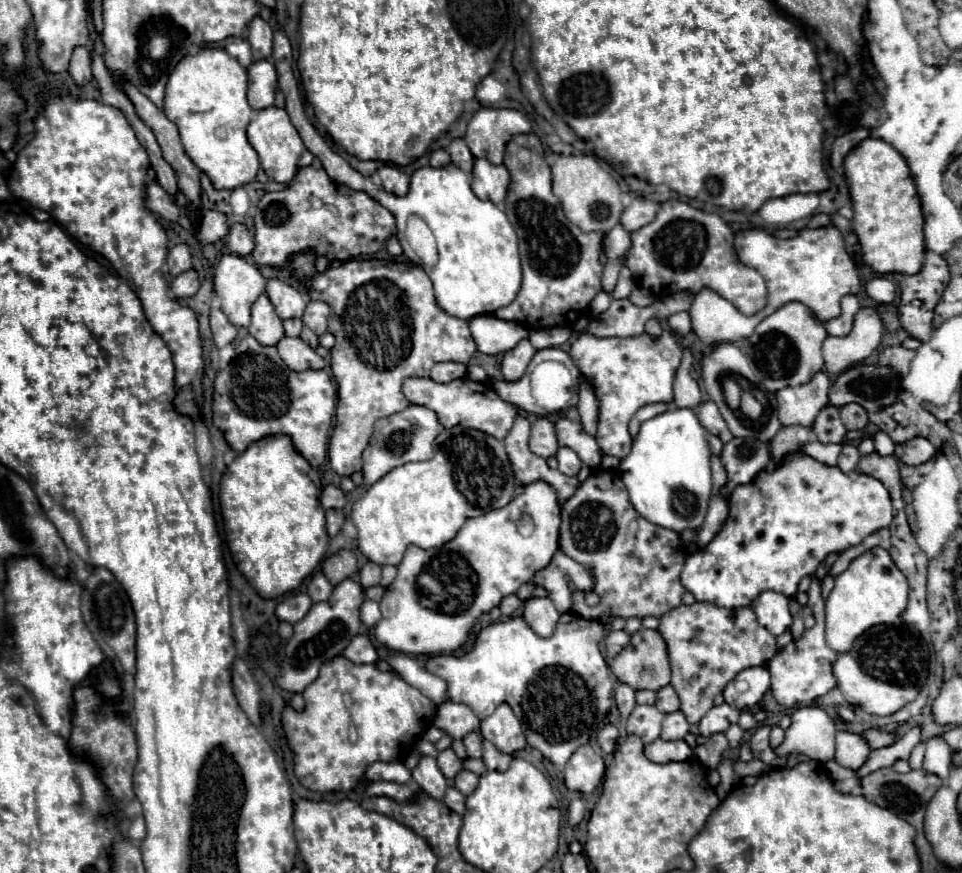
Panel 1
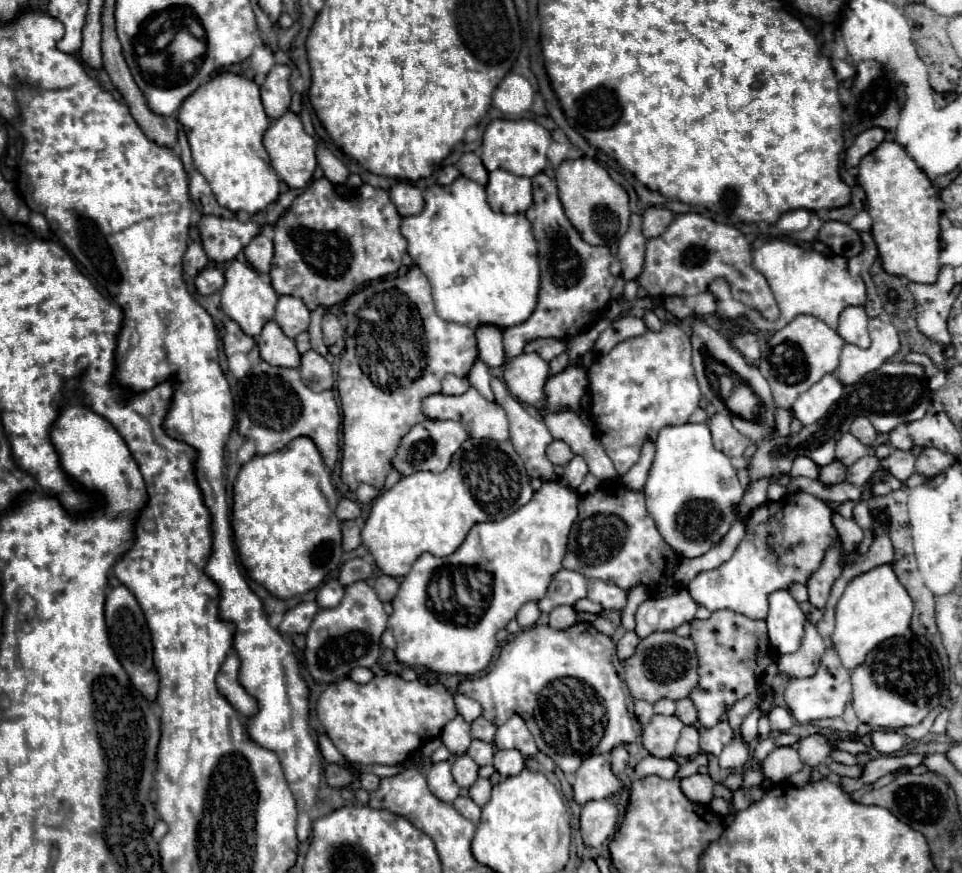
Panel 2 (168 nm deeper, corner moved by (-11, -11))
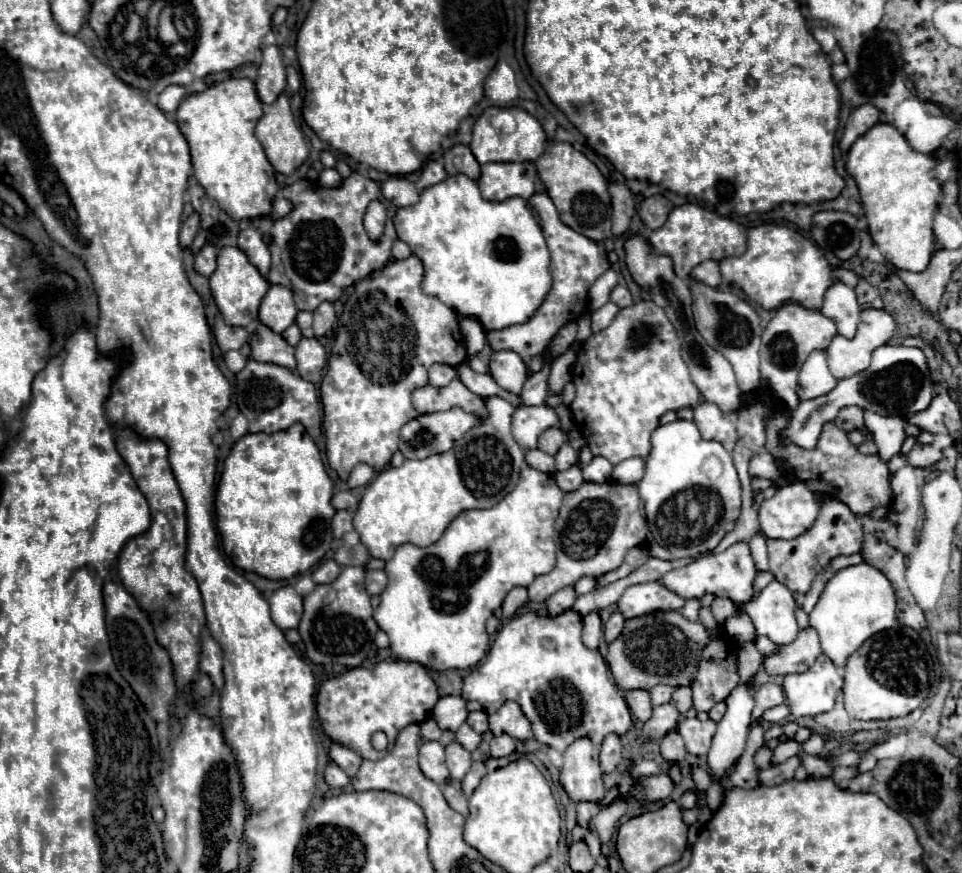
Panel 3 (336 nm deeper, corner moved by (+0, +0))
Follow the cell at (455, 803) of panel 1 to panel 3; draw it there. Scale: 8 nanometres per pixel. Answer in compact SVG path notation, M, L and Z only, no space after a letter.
M445 784L443 794L445 794L445 800L449 802L449 806L453 810L457 810L463 816L467 816L467 796L463 794L461 788L455 788L453 784Z

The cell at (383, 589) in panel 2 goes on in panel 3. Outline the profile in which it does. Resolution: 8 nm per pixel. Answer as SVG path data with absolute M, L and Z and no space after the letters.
M373 570L367 572L367 580L365 580L365 590L373 596L373 594L381 594L387 586L387 574L383 570Z

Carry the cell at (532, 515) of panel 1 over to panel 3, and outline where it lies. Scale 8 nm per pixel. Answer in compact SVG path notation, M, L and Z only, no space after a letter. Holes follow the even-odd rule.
M525 464L525 466L523 466L523 472L521 472L521 476L519 476L519 484L515 486L515 490L509 492L509 494L505 496L505 500L501 500L499 504L495 504L495 508L461 512L461 514L447 526L447 530L443 532L443 536L441 536L435 544L431 544L431 546L425 546L425 548L419 548L419 546L413 546L413 544L403 544L403 546L399 546L399 548L395 550L395 556L385 564L385 572L387 572L389 584L387 584L387 588L385 588L383 594L381 594L381 604L379 604L379 608L375 610L375 622L379 624L381 630L387 632L389 642L391 642L391 646L389 646L391 652L393 652L397 658L401 658L401 660L411 660L411 662L417 662L417 664L421 664L421 666L425 666L425 668L429 668L429 670L439 670L439 672L441 672L441 670L465 670L465 668L475 666L479 660L483 660L485 654L487 654L487 648L489 648L489 634L485 632L485 622L487 622L489 616L493 616L495 608L499 608L499 606L503 604L503 598L507 596L507 592L509 592L511 588L515 588L515 586L529 586L537 576L549 574L549 572L555 568L555 542L553 542L553 534L555 534L555 518L557 518L557 514L559 514L561 500L563 500L563 492L561 492L561 488L557 486L555 478L549 476L549 474L545 474L545 472L533 470L531 466ZM473 552L487 552L487 568L485 568L473 582L463 584L463 578L461 578L461 572L459 572L461 560L463 560L465 556L473 554ZM449 580L451 580L451 582L449 582ZM455 582L463 584L465 588L459 590ZM445 588L451 588L451 590L457 592L457 594L447 594ZM459 592L463 592L463 596L459 596Z

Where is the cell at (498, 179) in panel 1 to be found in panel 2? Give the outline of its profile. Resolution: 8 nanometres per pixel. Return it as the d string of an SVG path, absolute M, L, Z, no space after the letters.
M502 169L492 171L486 185L486 197L494 211L524 213L532 203L532 181Z

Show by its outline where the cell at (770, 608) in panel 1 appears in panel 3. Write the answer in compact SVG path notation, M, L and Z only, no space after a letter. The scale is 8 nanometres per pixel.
M771 580L759 594L759 598L747 602L743 610L755 624L759 636L775 640L775 644L789 644L797 638L799 626L795 620L797 604L787 586Z

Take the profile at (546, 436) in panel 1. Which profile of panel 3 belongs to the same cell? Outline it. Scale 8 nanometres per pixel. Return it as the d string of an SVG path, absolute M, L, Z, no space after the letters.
M547 428L541 436L539 436L539 444L537 448L547 452L547 454L555 454L561 446L565 444L565 434L559 428Z

